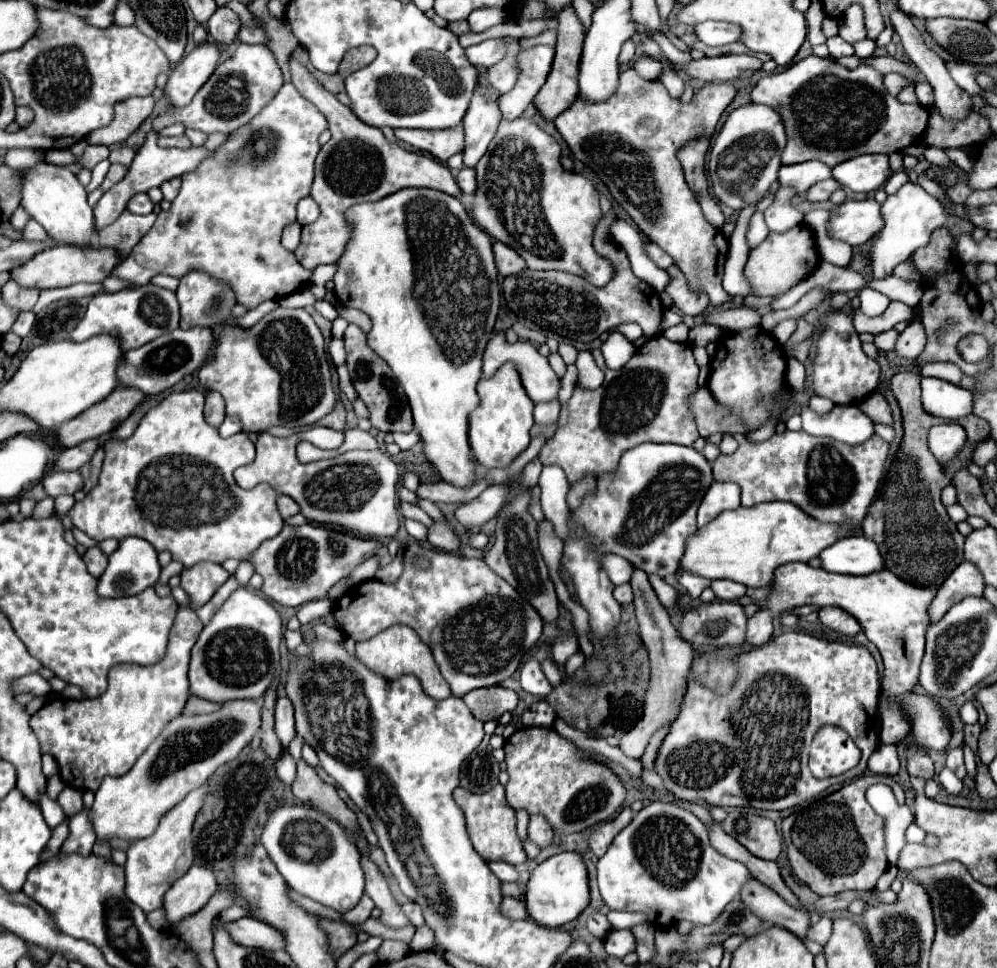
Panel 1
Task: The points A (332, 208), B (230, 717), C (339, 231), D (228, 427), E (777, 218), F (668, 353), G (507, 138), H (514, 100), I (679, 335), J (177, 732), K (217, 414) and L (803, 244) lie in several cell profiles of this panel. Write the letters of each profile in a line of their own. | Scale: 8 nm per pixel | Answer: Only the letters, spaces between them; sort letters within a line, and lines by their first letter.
A C
B J
D
E
F
G
H
I
K
L

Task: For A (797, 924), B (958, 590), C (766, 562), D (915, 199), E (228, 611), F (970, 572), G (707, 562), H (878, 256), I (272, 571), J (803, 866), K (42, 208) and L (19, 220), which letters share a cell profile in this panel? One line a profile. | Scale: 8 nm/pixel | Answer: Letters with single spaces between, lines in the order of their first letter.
A
B F
C G
D H
E
I
J
K
L

